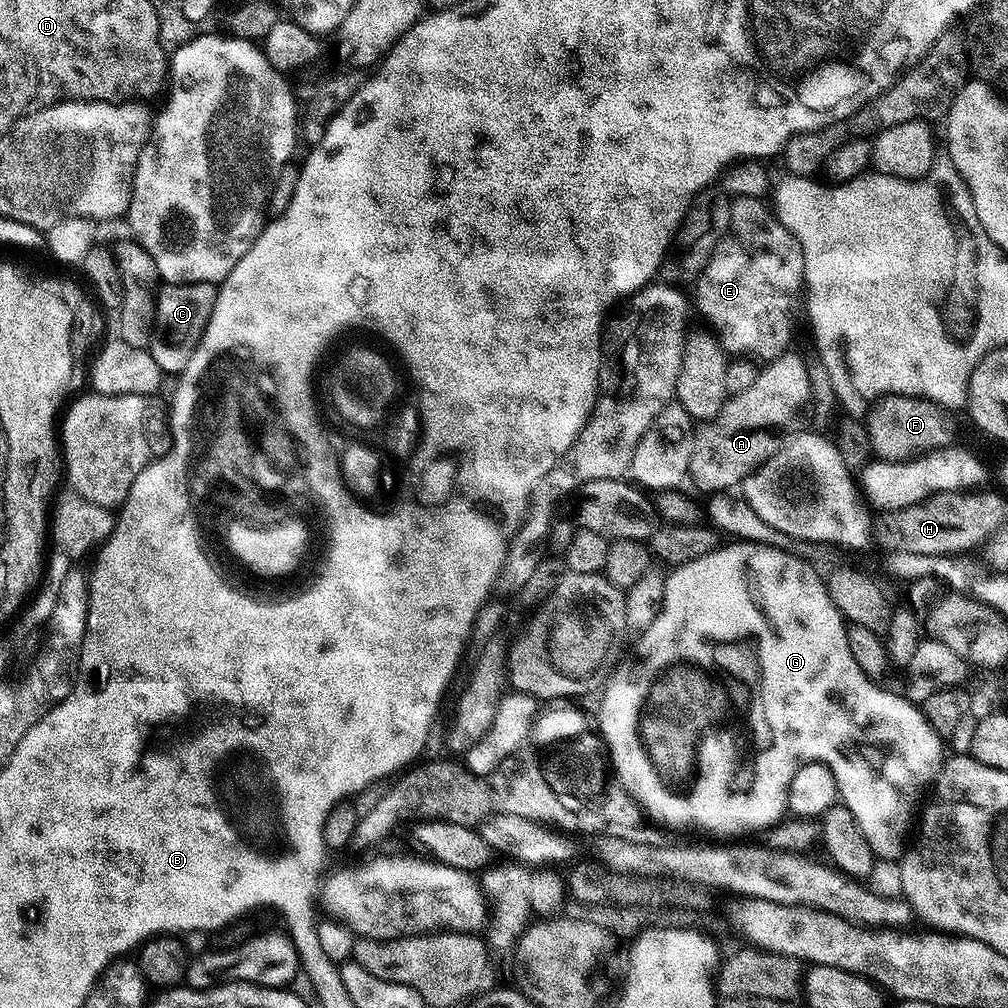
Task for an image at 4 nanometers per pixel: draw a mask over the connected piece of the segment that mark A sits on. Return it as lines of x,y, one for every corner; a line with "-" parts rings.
792,350
785,351
777,360
765,363
759,369
759,376
754,386
736,395
729,395
721,406
721,410
711,420
703,421
694,434
694,450
690,454
690,470
688,471
691,483
697,484
705,494
727,493
736,484
743,482
754,469
765,464
776,453
778,441
768,432
780,432
788,428
800,416
800,411
809,407
812,395
810,394
810,378
806,378
805,357
795,356

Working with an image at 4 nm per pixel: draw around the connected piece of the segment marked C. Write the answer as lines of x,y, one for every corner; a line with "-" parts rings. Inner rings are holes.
198,282
197,284
165,283
159,289
156,307
156,326
150,345
154,362
158,362
161,373
179,374
194,354
198,342
204,337
210,314
216,305
217,285

